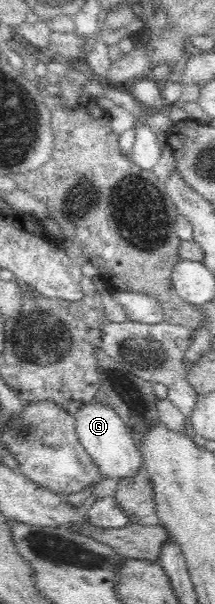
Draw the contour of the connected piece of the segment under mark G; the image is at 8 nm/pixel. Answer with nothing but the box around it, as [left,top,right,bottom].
[75,400,143,482]

